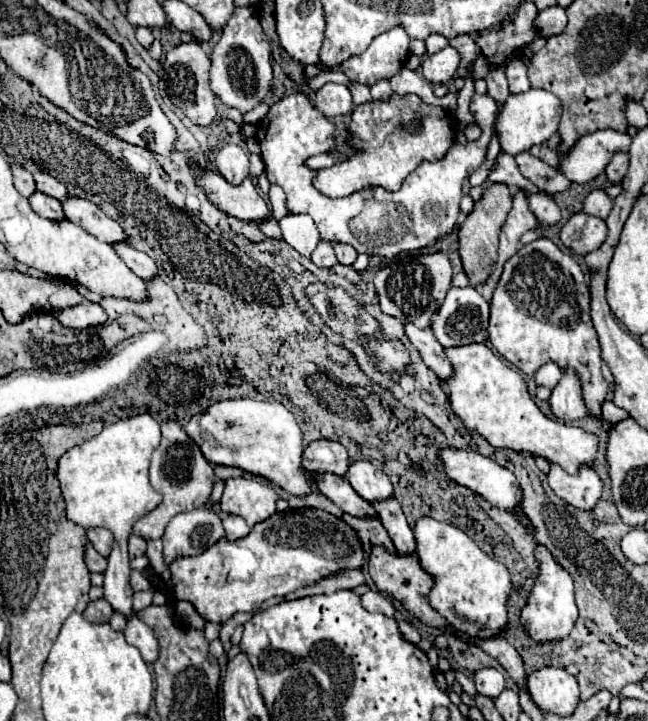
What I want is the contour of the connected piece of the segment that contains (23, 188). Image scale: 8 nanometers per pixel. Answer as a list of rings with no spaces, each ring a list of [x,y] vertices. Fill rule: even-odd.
[[[14,165],[12,167],[12,173],[14,173],[14,187],[24,195],[24,197],[30,197],[34,191],[36,191],[36,185],[34,185],[34,179],[32,175],[20,167],[20,165]]]

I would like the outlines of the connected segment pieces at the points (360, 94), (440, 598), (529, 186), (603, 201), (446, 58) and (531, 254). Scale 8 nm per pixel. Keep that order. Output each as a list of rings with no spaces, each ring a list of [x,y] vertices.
[[[350,81],[348,87],[350,87],[350,93],[352,93],[352,103],[354,103],[354,105],[368,103],[368,101],[372,99],[372,95],[370,95],[370,87],[366,87],[366,85],[358,83],[358,81]]]
[[[422,517],[416,521],[414,537],[416,555],[424,569],[434,577],[434,587],[428,595],[430,605],[458,631],[466,633],[464,639],[502,633],[508,625],[504,603],[512,591],[508,569],[478,549],[478,545],[464,531],[432,517]]]
[[[504,151],[498,153],[498,165],[496,165],[496,169],[488,175],[488,181],[490,181],[490,183],[506,183],[506,185],[510,185],[510,187],[518,187],[518,189],[522,189],[522,191],[526,191],[526,193],[530,193],[530,195],[534,195],[534,193],[540,191],[532,181],[528,181],[528,179],[524,179],[524,177],[520,175],[514,157],[508,155],[508,153],[504,153]]]
[[[604,189],[592,191],[584,199],[584,211],[590,215],[596,215],[596,217],[602,217],[602,219],[608,217],[608,213],[612,211],[612,205],[614,205],[614,199],[610,195],[606,195]]]
[[[444,47],[442,51],[434,53],[434,55],[424,55],[422,59],[422,67],[424,67],[424,77],[430,83],[446,83],[454,77],[458,65],[460,65],[460,55],[454,47]]]
[[[536,239],[524,245],[504,265],[502,277],[490,301],[488,339],[504,359],[508,359],[526,375],[534,375],[548,361],[558,363],[562,369],[568,367],[576,369],[584,385],[584,399],[590,415],[600,415],[600,405],[608,393],[608,383],[600,373],[602,357],[600,357],[600,343],[590,317],[590,291],[580,265],[570,255],[562,253],[550,239]]]

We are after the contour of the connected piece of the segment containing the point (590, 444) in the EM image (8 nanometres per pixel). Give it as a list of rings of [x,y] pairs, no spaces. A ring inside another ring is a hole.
[[[472,343],[446,349],[446,355],[456,369],[456,377],[446,381],[444,387],[454,413],[464,421],[468,431],[476,431],[492,447],[544,457],[546,461],[564,467],[572,475],[576,475],[582,465],[592,465],[596,461],[600,445],[598,435],[546,417],[532,401],[522,375],[500,361],[500,357],[488,345]]]

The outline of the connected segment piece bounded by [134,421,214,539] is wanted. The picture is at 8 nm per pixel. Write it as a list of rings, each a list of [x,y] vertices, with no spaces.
[[[166,421],[162,423],[162,443],[152,455],[150,481],[152,487],[162,493],[164,501],[152,513],[136,521],[134,533],[144,539],[160,539],[172,517],[202,507],[210,499],[210,491],[214,485],[214,467],[204,459],[200,447],[186,435],[186,431],[176,421]]]

